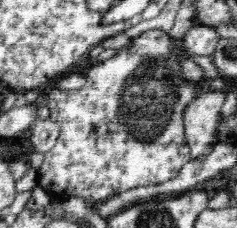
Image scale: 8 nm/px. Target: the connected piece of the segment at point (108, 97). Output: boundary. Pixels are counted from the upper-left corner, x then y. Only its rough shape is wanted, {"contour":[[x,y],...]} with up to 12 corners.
{"contour":[[217,28],[150,29],[52,89],[37,186],[99,204],[191,161],[183,113]]}

